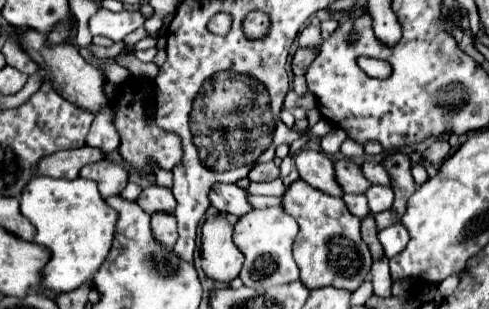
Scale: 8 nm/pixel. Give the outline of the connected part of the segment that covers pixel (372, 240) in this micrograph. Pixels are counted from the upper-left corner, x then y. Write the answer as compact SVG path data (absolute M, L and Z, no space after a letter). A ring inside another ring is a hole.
M368 214L368 218L362 220L362 238L370 246L370 252L372 252L374 260L384 256L380 240L378 240L378 228L376 228L376 222L374 222L374 214Z

